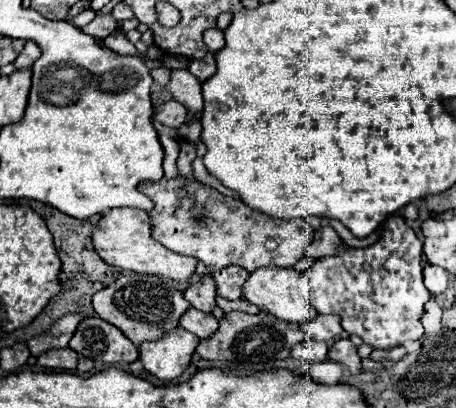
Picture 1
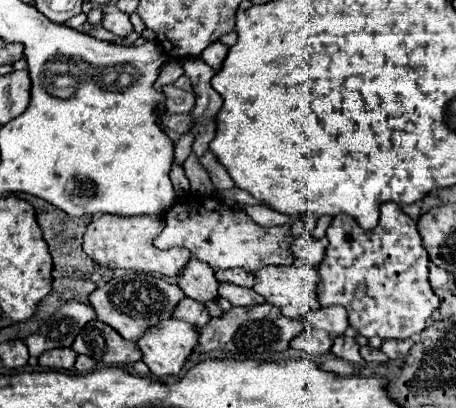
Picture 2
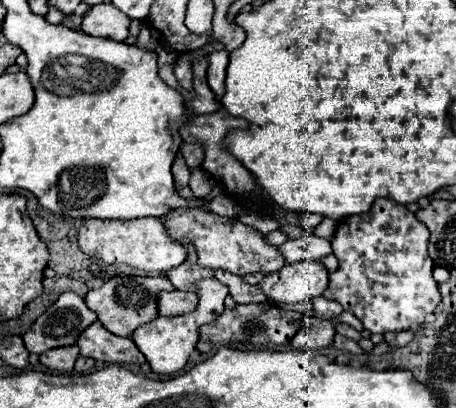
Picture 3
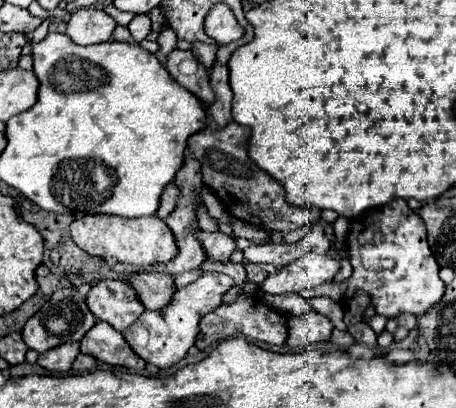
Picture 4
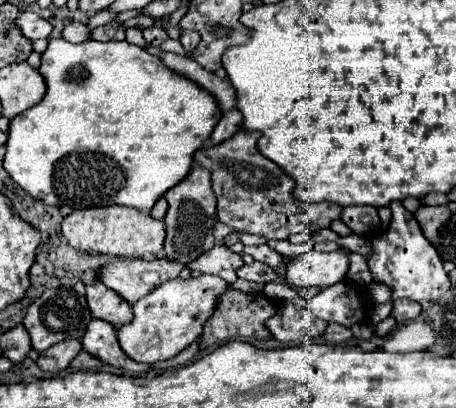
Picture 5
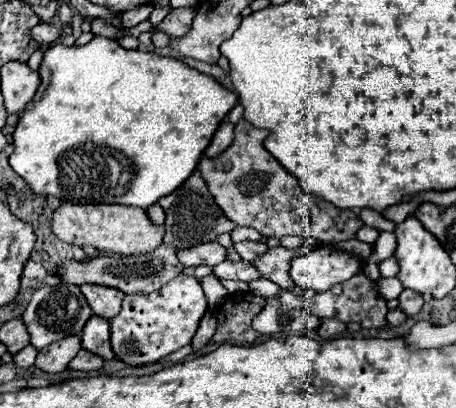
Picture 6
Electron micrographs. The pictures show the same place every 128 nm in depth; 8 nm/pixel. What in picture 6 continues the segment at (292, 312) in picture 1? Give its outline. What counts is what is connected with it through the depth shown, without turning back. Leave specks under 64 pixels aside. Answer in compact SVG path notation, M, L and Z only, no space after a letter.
M326 246L294 258L290 278L306 290L322 292L352 278L358 270L360 270L358 258L354 258L348 252L332 250Z

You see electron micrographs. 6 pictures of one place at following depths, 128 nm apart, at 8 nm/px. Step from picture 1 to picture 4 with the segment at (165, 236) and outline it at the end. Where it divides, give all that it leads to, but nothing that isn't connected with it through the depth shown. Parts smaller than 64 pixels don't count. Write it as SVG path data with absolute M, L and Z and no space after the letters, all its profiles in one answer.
M200 230L200 232L196 232L196 238L204 246L206 258L214 260L214 262L222 262L222 264L228 264L232 252L238 248L236 246L236 236L228 236L220 230L218 232Z

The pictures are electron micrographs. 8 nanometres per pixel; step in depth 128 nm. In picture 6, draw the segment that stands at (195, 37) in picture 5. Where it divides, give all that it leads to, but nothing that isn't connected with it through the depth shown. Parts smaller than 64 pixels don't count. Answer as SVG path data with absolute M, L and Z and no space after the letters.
M172 8L170 14L162 20L160 30L168 32L172 38L186 36L192 28L192 18L194 18L194 8L184 8L184 10Z

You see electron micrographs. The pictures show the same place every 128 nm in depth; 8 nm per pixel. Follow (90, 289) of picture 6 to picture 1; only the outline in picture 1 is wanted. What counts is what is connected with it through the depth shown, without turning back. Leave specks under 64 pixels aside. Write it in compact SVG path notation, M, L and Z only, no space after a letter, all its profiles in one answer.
M148 274L120 276L114 284L96 292L92 298L92 304L94 304L96 314L102 320L120 328L134 346L146 340L160 340L166 332L178 326L180 318L190 308L188 300L178 288L170 286L170 282L166 282L164 278L148 276Z

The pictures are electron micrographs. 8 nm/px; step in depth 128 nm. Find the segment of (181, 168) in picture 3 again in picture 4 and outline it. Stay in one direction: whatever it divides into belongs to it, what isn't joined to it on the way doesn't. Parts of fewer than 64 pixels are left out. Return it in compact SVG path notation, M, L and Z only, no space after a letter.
M170 182L168 188L164 190L164 196L162 196L158 212L172 212L176 208L176 202L178 202L178 186L174 182Z

